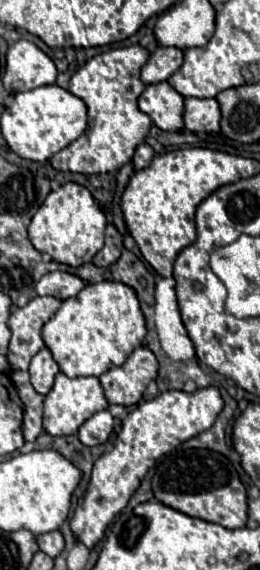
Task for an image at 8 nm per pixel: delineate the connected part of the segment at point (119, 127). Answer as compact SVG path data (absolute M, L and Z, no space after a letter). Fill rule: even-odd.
M142 46L112 48L88 60L70 78L68 90L88 106L88 126L78 140L52 156L50 164L54 170L76 174L104 174L112 172L114 168L122 168L132 160L136 146L144 142L152 126L150 116L140 112L136 104L138 96L146 88L140 82L140 68L146 64L146 60L148 52Z

